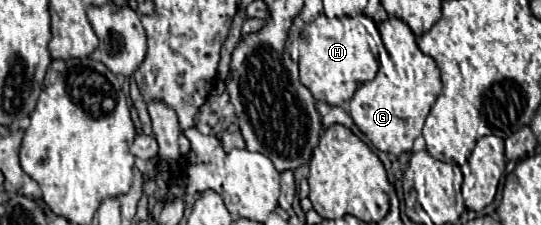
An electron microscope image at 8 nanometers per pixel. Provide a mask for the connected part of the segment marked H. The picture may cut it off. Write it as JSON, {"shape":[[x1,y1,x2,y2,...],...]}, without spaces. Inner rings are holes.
{"shape":[[319,17,317,21,309,23,305,27,305,31,301,33,301,55,299,55,299,73,301,73,301,83,313,93,315,99,325,101,329,105,341,105,345,101,349,101,353,97,353,93,357,91,359,85,371,81,377,75,379,63,375,59,375,55,369,49,367,43,367,31,365,27,353,19,353,17,345,17,345,19,335,19,329,21,327,17]]}

